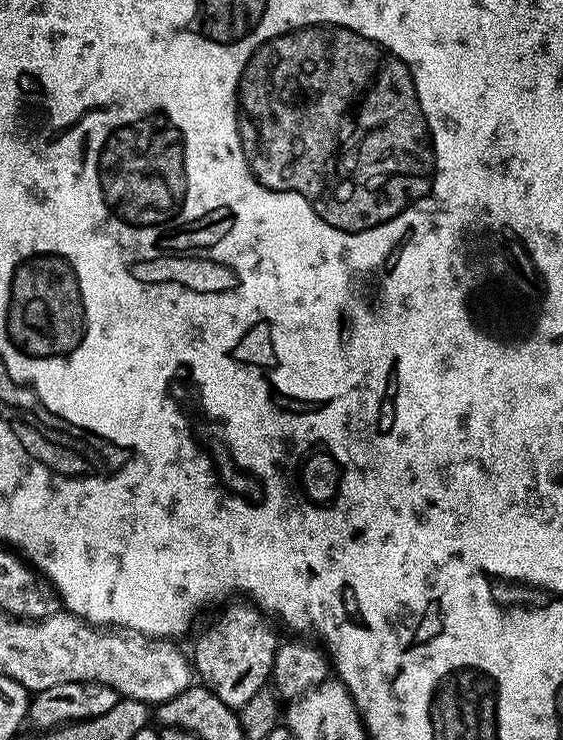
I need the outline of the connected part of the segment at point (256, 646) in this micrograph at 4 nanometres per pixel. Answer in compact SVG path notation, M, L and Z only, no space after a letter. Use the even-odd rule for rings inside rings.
M243 603L225 605L212 624L201 632L192 653L192 664L199 679L202 678L201 683L217 694L226 706L237 710L250 702L271 679L274 656L280 645L262 611L251 603Z

